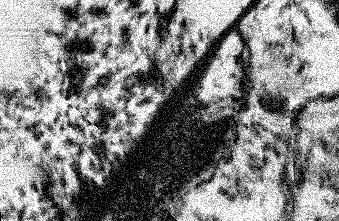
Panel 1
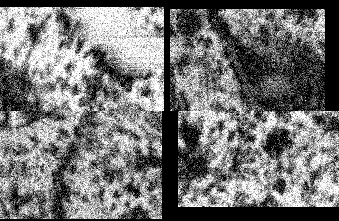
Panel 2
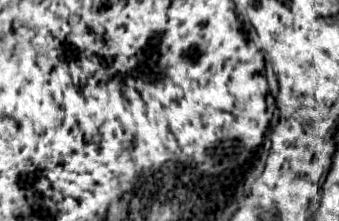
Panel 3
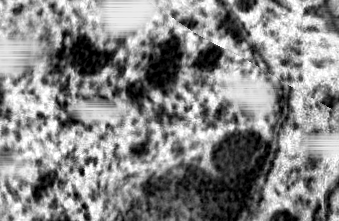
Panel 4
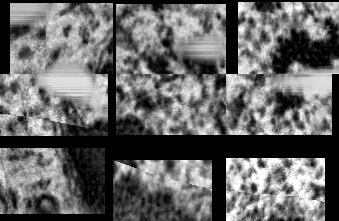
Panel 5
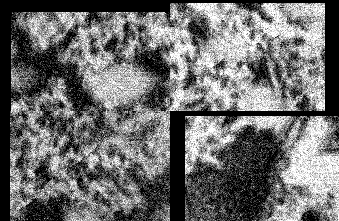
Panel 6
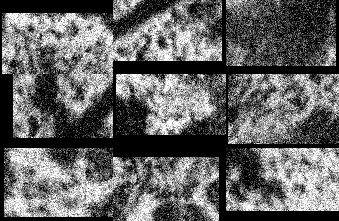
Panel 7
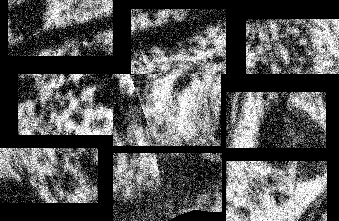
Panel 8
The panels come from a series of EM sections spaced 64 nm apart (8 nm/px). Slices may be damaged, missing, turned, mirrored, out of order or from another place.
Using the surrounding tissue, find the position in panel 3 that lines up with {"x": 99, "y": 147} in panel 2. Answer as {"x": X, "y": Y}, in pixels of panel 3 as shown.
{"x": 234, "y": 37}

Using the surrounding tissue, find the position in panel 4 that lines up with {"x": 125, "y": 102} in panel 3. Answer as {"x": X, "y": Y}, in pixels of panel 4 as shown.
{"x": 138, "y": 111}

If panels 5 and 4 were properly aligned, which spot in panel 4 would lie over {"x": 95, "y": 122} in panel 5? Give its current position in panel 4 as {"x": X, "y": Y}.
{"x": 259, "y": 130}

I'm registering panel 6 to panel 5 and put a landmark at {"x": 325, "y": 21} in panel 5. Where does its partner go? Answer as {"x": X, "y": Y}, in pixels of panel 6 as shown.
{"x": 33, "y": 32}

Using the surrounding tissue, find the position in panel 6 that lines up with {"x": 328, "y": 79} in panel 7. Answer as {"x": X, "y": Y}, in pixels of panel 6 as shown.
{"x": 233, "y": 94}

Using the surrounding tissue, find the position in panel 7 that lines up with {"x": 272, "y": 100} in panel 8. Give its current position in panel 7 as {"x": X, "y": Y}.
{"x": 167, "y": 198}

